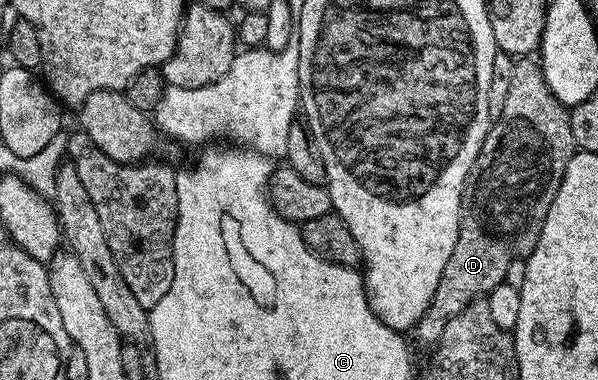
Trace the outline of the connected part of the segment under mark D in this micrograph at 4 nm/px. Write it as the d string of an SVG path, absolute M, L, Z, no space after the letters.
M528 58L517 59L512 66L510 91L506 93L502 114L489 127L478 150L478 158L464 183L464 193L460 196L458 242L454 242L454 250L446 262L446 270L442 270L442 279L438 282L438 290L434 290L434 298L426 314L422 314L414 329L414 335L422 343L435 345L446 322L450 322L454 314L462 314L466 306L487 297L494 286L505 283L509 279L508 271L512 263L515 260L523 261L531 254L542 234L546 210L550 210L550 202L554 202L554 194L558 194L558 186L575 151L577 146L570 130L569 109L560 104L554 94L550 94L550 86L546 86L546 78L540 72L539 63Z

